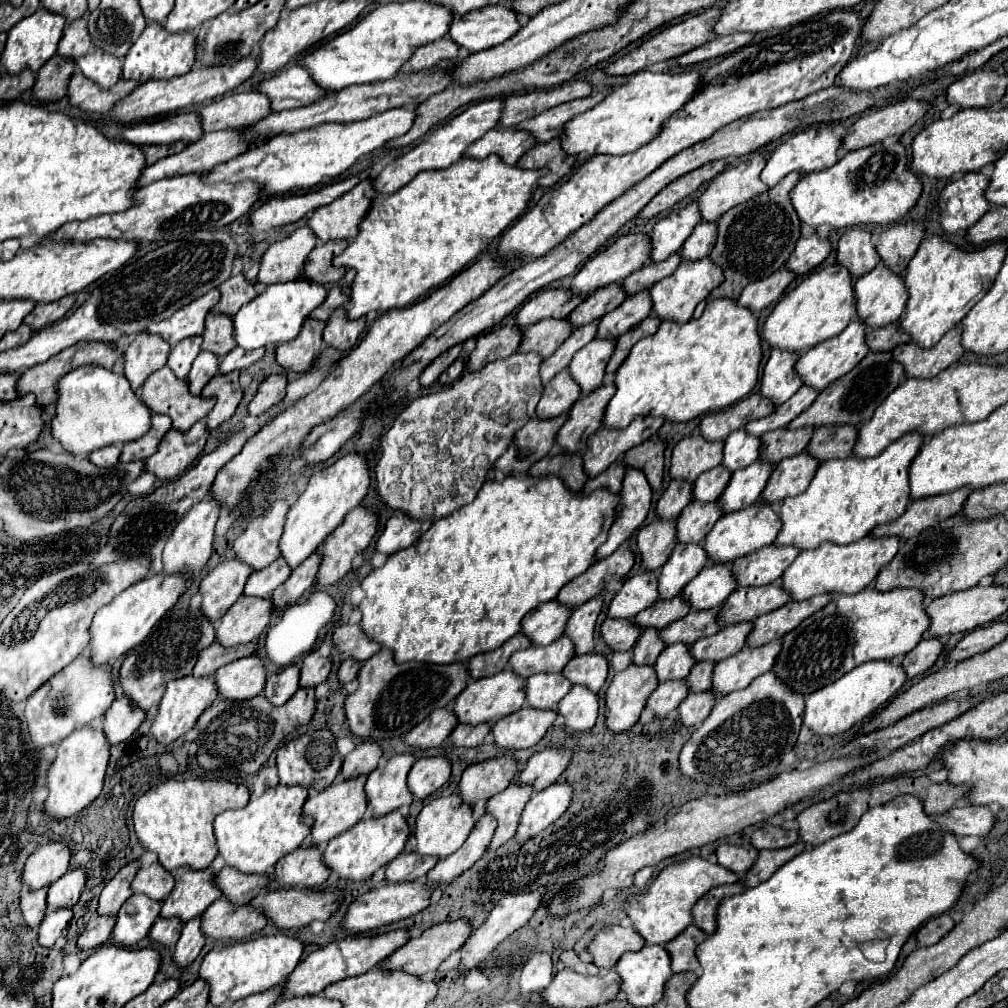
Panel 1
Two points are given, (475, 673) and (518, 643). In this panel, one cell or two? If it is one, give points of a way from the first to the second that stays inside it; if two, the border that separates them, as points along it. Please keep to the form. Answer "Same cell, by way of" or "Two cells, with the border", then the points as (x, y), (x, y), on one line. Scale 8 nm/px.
Same cell, by way of (496, 665), (505, 654)

